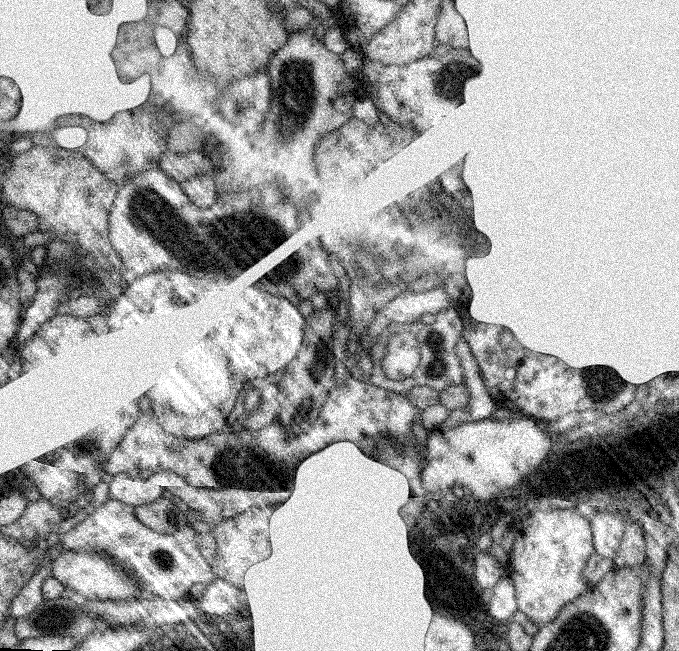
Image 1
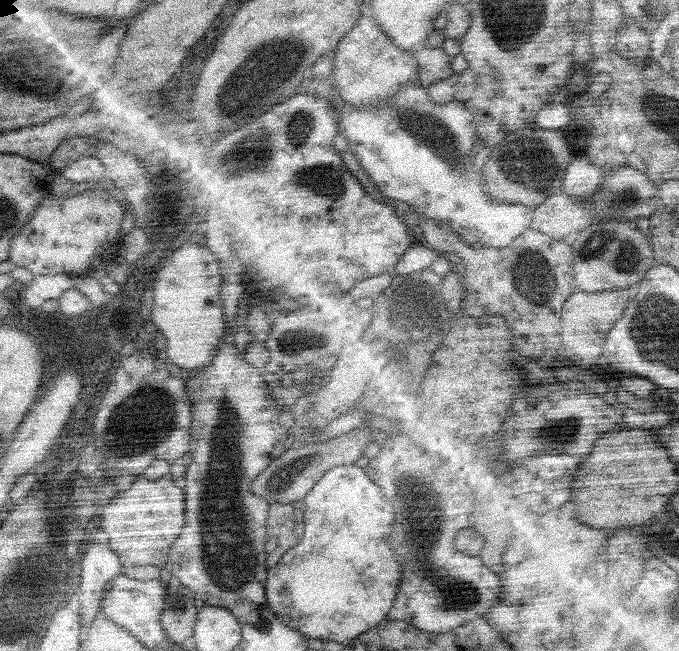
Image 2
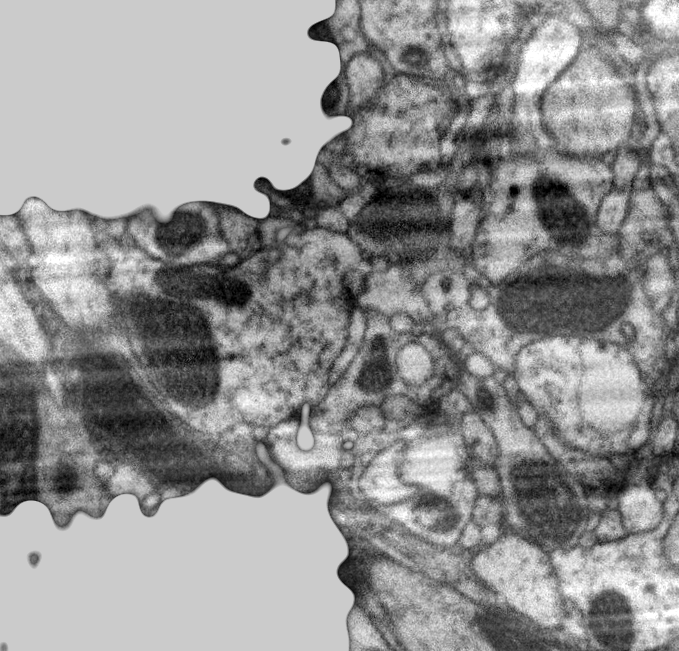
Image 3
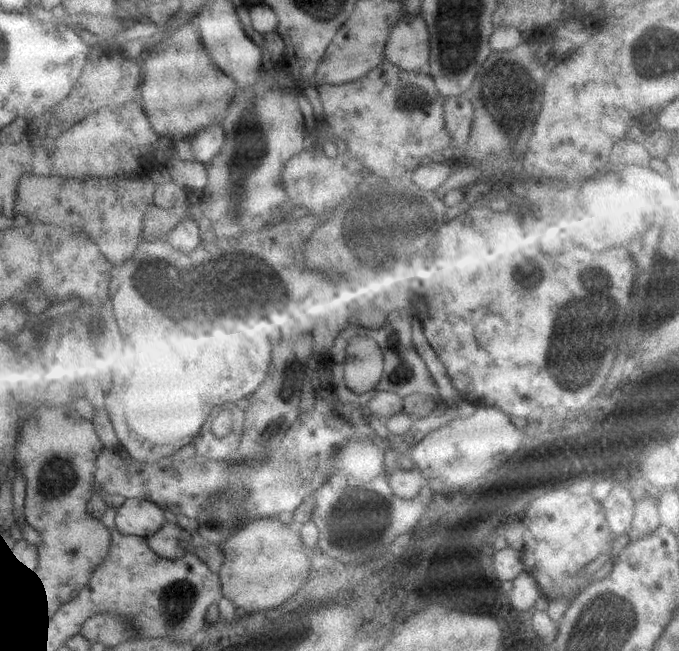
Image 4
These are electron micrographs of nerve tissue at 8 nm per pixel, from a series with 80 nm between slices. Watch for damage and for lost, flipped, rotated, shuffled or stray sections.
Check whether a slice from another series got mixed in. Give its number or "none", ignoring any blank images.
none

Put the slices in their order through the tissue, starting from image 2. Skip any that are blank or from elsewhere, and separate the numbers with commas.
2, 1, 4, 3

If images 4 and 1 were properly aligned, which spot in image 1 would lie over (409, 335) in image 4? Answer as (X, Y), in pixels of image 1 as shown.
(448, 333)

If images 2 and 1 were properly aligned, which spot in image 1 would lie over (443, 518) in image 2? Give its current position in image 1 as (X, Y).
(231, 219)

